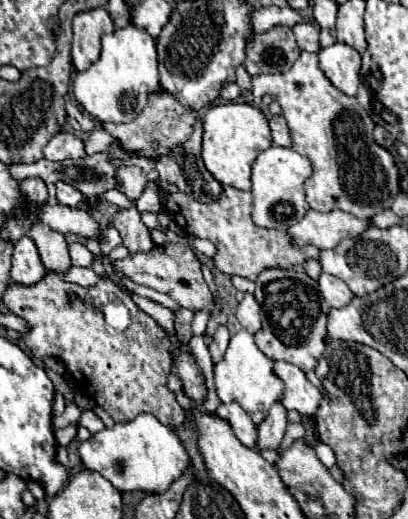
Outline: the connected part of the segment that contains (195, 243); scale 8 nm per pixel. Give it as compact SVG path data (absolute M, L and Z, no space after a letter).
M185 234L185 240L187 240L195 250L199 250L201 254L205 254L207 258L213 258L215 252L217 252L215 244L209 242L209 240L199 240L199 238L193 238L193 236L189 236L189 234Z

